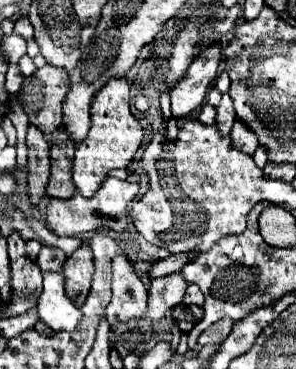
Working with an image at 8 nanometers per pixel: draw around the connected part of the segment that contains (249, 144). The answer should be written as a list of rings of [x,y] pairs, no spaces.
[[[235,119],[233,123],[233,129],[231,129],[231,141],[233,141],[233,147],[253,155],[255,149],[259,147],[259,141],[257,141],[257,135],[239,119]]]

